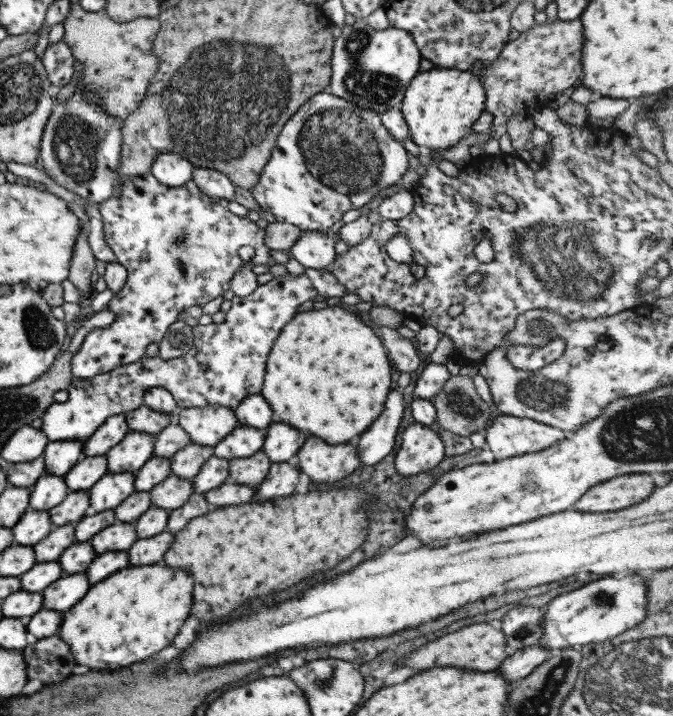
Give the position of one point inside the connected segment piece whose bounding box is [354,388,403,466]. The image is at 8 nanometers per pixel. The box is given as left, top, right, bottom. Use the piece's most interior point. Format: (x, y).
(377, 441)

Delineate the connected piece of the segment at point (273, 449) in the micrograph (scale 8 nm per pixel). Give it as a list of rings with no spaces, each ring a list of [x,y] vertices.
[[[276,421],[263,432],[264,439],[260,452],[267,456],[270,463],[287,462],[291,456],[297,454],[305,440],[305,434]]]

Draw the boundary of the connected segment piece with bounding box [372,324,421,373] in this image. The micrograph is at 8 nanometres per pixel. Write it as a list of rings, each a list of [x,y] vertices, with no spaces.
[[[375,324],[372,329],[381,338],[388,359],[395,370],[410,373],[418,368],[421,361],[414,340],[404,338],[395,329],[385,326]]]

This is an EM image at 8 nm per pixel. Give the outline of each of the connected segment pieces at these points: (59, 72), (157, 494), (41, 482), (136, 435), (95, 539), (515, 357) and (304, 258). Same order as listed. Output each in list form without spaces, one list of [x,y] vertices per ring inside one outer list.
[[[63,39],[55,43],[47,43],[43,50],[41,63],[45,67],[45,73],[51,85],[64,86],[71,80],[74,74],[73,62],[75,59],[71,49]]]
[[[169,474],[162,482],[153,486],[149,493],[151,507],[163,508],[170,512],[185,504],[193,492],[192,482]]]
[[[43,474],[30,488],[28,509],[48,511],[57,506],[68,493],[62,476]]]
[[[129,431],[118,444],[109,448],[109,451],[104,455],[107,473],[136,473],[143,463],[153,456],[153,440],[154,436],[149,434]]]
[[[115,522],[94,534],[89,540],[95,555],[108,551],[127,551],[137,540],[134,524],[129,522]]]
[[[549,342],[547,346],[531,347],[531,345],[515,345],[511,343],[506,350],[511,365],[521,370],[537,370],[557,360],[563,352],[563,344]]]
[[[301,231],[301,236],[293,242],[289,252],[304,268],[324,270],[336,257],[333,249],[335,238],[319,231]]]

